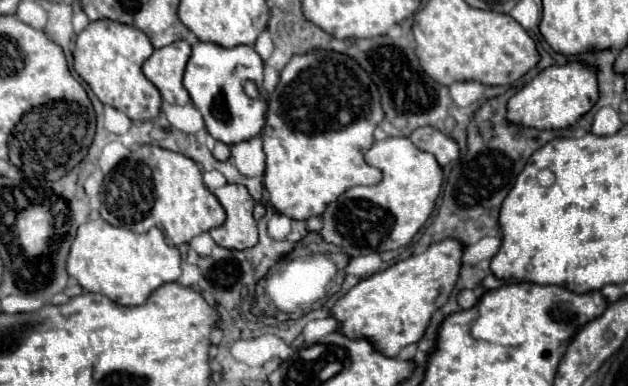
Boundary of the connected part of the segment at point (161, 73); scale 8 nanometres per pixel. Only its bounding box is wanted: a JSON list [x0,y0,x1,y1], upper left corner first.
[142,41,192,103]

